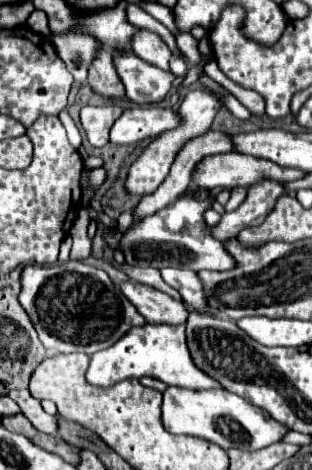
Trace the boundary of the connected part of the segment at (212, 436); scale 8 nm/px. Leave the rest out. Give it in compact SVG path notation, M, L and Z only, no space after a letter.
M167 387L163 393L161 403L161 421L169 433L175 435L193 435L207 439L223 449L237 447L243 451L257 451L271 443L281 441L281 437L287 433L283 425L277 421L271 421L263 409L255 409L255 405L243 401L239 395L229 393L227 389L179 389L179 387Z

